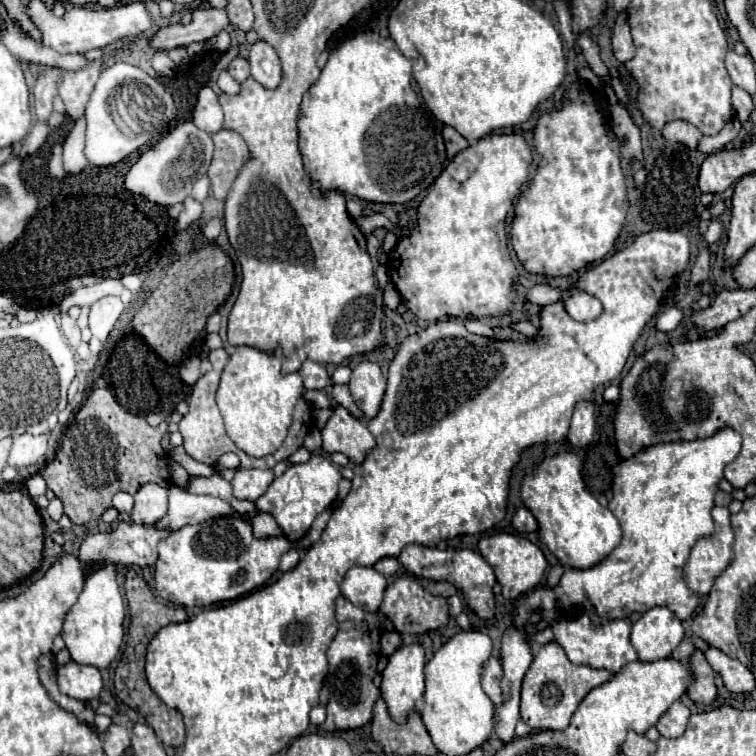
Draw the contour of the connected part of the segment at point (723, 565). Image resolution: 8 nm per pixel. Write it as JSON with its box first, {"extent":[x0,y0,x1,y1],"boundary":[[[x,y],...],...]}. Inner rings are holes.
{"extent":[686,508,734,596],"boundary":[[[714,508],[712,510],[716,532],[710,538],[698,540],[698,544],[692,548],[690,558],[686,562],[686,580],[688,586],[696,592],[706,596],[714,580],[730,566],[734,554],[732,554],[732,542],[734,532],[730,526],[730,512],[728,508]]]}

